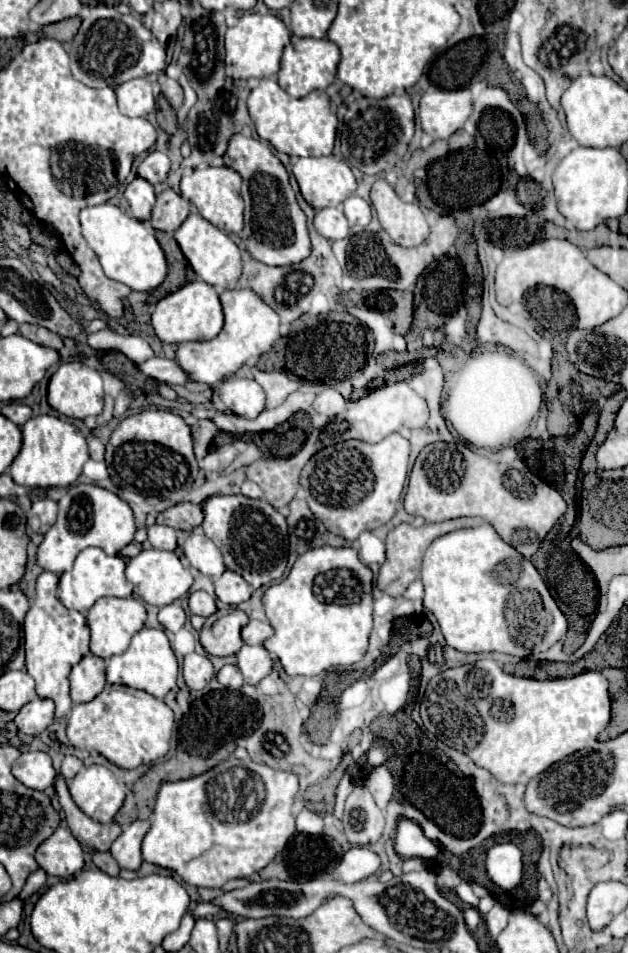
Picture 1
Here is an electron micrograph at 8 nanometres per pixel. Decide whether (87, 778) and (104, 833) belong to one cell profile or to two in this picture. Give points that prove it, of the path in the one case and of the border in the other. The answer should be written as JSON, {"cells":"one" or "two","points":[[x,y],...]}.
{"cells":"two","points":[[66,781],[73,802],[75,802],[75,804],[87,816],[89,816],[89,818],[92,818],[93,820],[102,823],[114,821]]}

